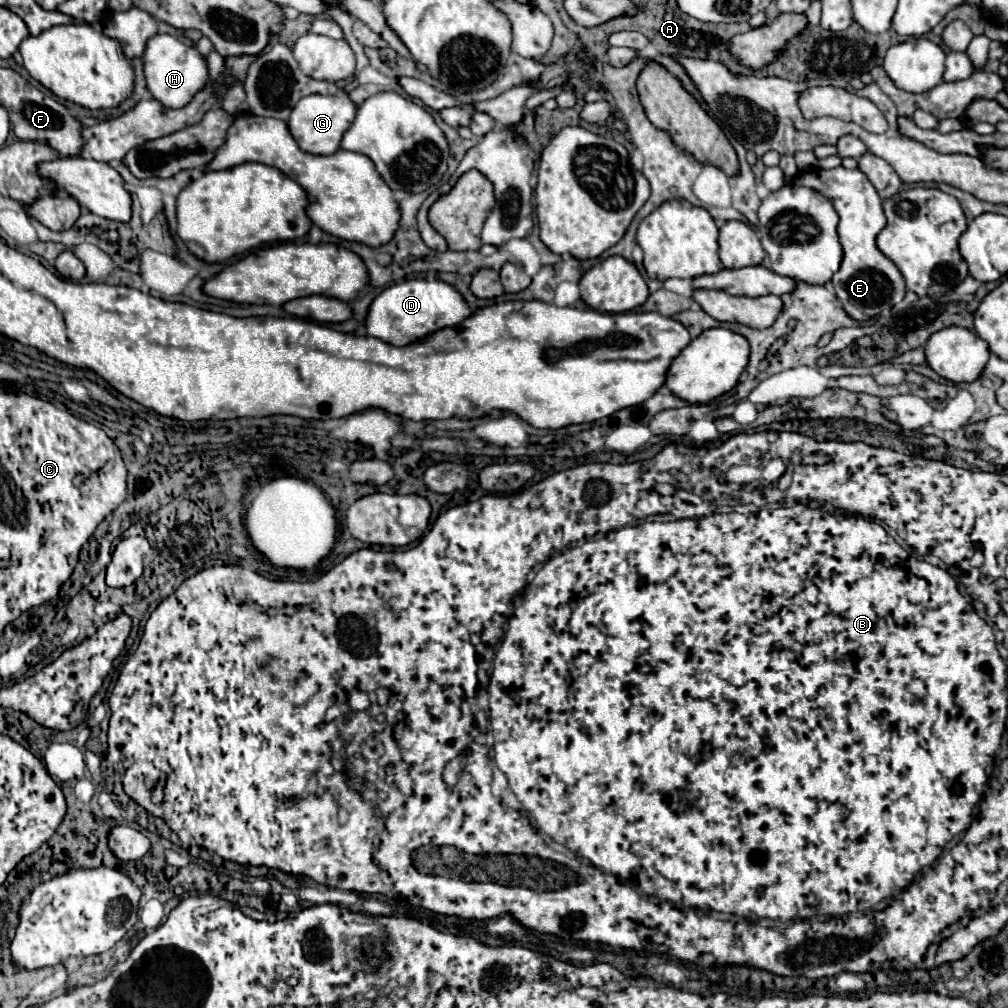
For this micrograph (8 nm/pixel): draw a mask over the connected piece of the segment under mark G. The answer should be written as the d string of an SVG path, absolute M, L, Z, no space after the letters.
M310 94L304 96L290 112L288 118L288 130L292 138L298 142L298 146L308 154L334 154L340 148L342 134L346 128L350 128L354 120L356 104L346 96L322 96L322 94Z

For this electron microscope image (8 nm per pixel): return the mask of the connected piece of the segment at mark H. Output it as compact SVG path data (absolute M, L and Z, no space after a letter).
M156 34L146 42L146 50L142 56L146 86L154 100L164 104L166 108L182 108L188 104L198 90L208 84L208 64L200 56L196 48L186 46L172 34Z

